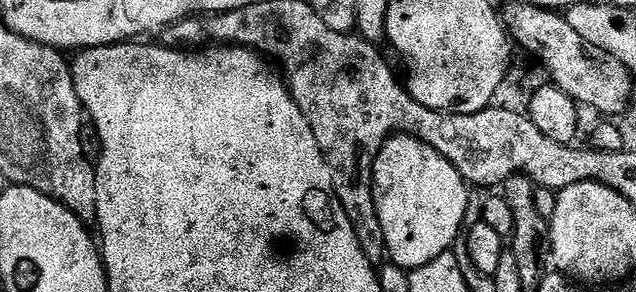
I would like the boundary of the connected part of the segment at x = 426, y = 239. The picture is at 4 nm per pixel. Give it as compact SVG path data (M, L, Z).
M390 136L373 163L373 201L379 214L379 226L383 226L388 259L412 270L450 251L467 224L469 191L470 185L443 154L415 136Z

